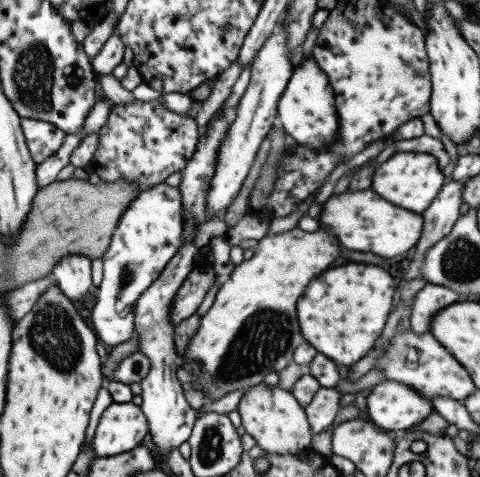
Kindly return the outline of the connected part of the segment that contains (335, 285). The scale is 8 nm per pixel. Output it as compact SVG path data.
M346 264L316 276L297 300L302 336L337 364L354 366L377 344L394 306L394 278L370 264Z

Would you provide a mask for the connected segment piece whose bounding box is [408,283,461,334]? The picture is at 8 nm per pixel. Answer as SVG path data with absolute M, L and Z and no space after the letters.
M430 284L420 289L413 301L412 312L409 316L409 330L414 334L431 332L432 319L443 308L461 300L461 296L452 288L446 288L441 284Z

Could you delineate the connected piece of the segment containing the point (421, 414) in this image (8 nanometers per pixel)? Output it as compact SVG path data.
M394 380L381 381L364 401L368 420L386 432L407 431L426 420L433 411L432 403L414 388Z

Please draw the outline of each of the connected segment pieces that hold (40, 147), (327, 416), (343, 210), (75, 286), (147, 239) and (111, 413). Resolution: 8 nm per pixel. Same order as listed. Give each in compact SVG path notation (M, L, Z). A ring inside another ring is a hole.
M21 119L21 127L32 160L44 162L62 145L65 132L44 120Z
M322 387L316 392L312 402L304 408L313 434L323 432L332 426L340 410L342 395L334 387Z
M372 188L332 194L322 203L322 211L317 221L320 229L324 227L336 232L342 246L358 252L374 252L384 258L394 258L416 247L424 226L424 219L419 213L388 204L388 200L382 200Z
M76 253L63 256L52 269L51 275L59 288L72 301L86 304L92 288L91 259Z
M154 186L146 188L129 204L112 235L110 246L102 256L103 279L97 287L97 300L91 308L88 320L96 336L108 348L122 344L135 334L134 303L139 296L160 276L164 267L176 256L183 245L185 218L183 196L178 187Z
M113 402L100 418L92 448L97 457L117 456L141 446L148 433L148 422L136 404Z

